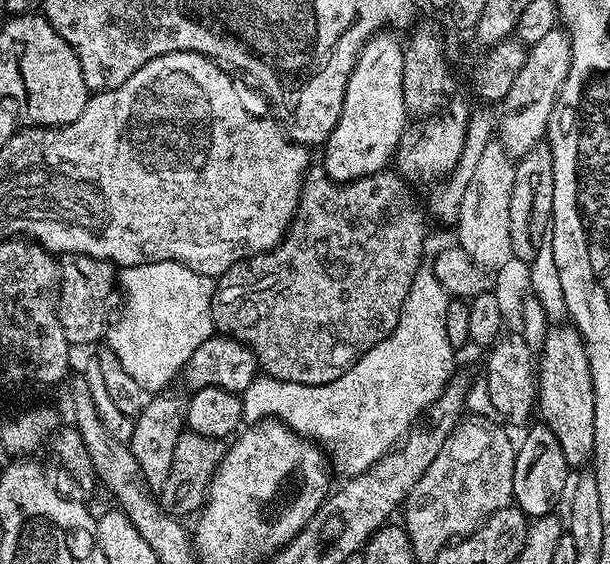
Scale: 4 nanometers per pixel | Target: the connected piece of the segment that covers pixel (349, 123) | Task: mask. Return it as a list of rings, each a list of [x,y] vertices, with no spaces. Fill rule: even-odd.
[[[379,31],[368,38],[365,47],[360,51],[360,55],[356,59],[354,64],[354,70],[352,75],[348,79],[348,87],[346,88],[346,94],[344,95],[344,107],[340,111],[340,119],[336,123],[336,127],[331,133],[325,138],[324,150],[326,149],[326,162],[324,162],[324,168],[333,181],[336,182],[348,182],[348,181],[359,181],[362,177],[375,176],[387,168],[386,165],[395,160],[396,154],[403,144],[404,138],[402,138],[402,132],[406,129],[406,121],[408,122],[408,114],[406,111],[406,104],[404,103],[404,87],[402,86],[402,76],[404,75],[404,55],[402,54],[404,45],[400,40],[398,42],[399,34],[394,31]]]

